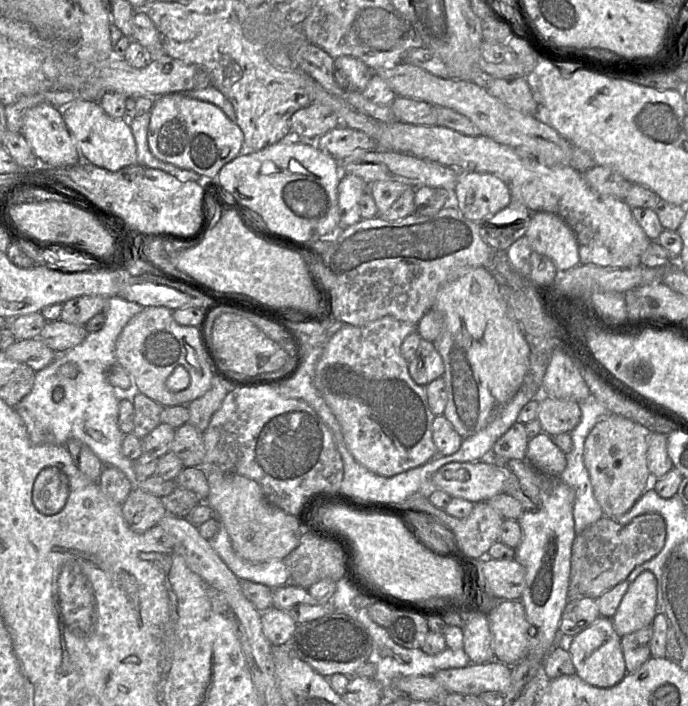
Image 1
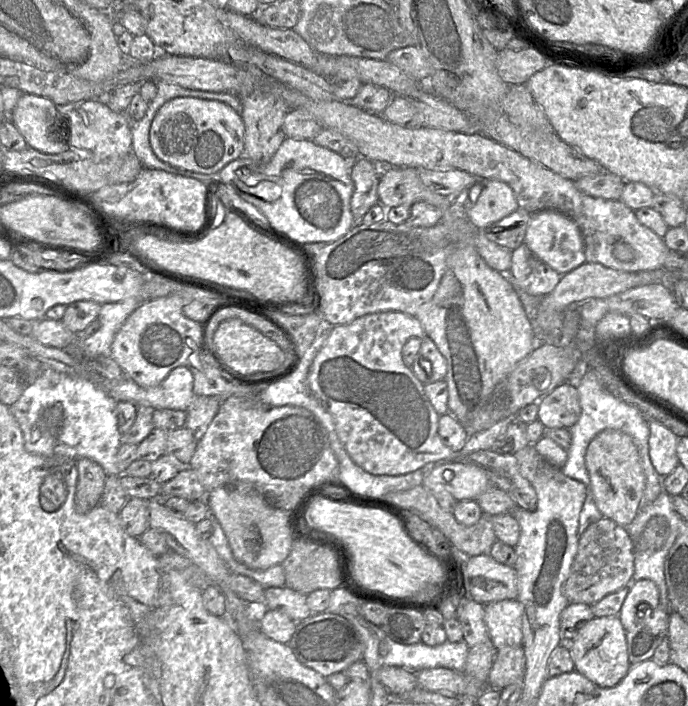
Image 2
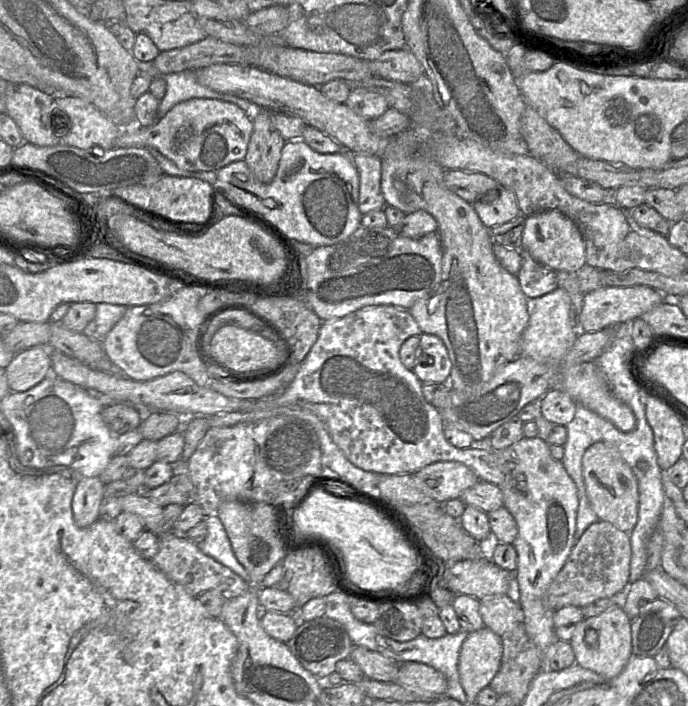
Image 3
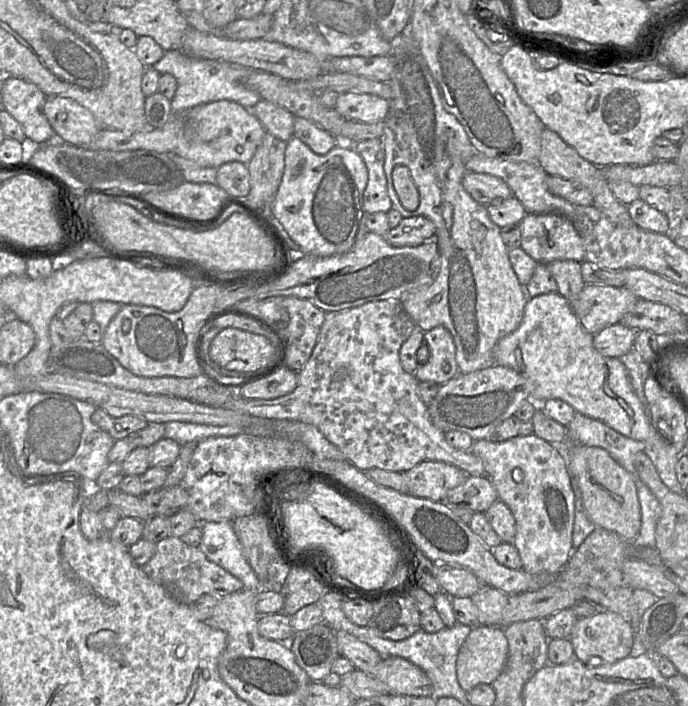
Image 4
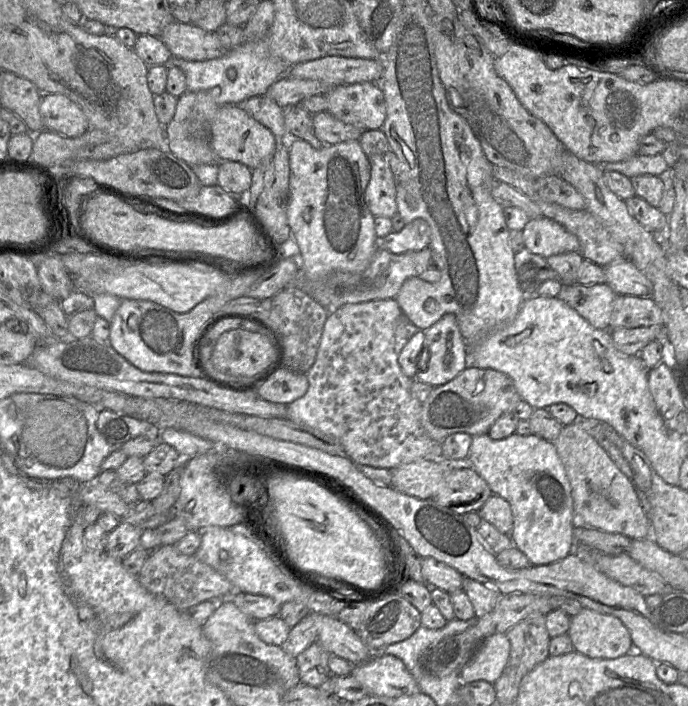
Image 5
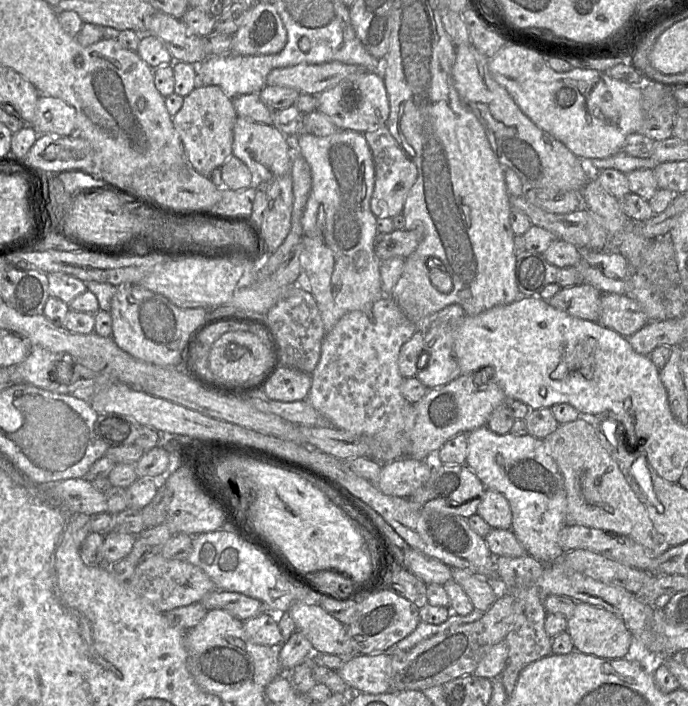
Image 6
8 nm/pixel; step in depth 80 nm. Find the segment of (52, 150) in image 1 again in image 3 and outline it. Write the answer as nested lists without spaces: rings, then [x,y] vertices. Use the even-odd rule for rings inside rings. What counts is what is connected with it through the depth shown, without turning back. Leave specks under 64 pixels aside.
[[[9,84],[6,90],[7,114],[15,121],[24,139],[37,146],[56,146],[64,143],[71,130],[68,115],[55,109],[54,97],[27,84]]]

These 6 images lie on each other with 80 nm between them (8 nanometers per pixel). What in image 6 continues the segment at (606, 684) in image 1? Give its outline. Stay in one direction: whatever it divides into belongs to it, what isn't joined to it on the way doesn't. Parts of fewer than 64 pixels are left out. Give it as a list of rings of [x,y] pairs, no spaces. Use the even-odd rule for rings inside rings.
[[[577,602],[572,615],[567,620],[567,632],[574,650],[599,658],[621,659],[631,654],[635,642],[622,619],[604,608]]]

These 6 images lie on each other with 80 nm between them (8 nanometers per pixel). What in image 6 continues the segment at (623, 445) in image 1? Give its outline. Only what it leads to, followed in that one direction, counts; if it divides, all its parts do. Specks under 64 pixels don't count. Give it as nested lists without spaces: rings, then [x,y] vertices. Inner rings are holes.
[[[576,419],[559,424],[543,441],[563,478],[567,497],[567,523],[628,537],[655,553],[670,548],[655,530],[645,505],[637,498],[589,423]]]

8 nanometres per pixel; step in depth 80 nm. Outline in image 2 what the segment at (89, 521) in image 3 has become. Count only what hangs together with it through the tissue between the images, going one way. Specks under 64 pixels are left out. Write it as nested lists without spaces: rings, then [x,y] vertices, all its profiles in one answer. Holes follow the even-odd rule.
[[[79,458],[75,462],[78,469],[75,508],[84,514],[99,505],[107,475],[97,462],[89,458]]]

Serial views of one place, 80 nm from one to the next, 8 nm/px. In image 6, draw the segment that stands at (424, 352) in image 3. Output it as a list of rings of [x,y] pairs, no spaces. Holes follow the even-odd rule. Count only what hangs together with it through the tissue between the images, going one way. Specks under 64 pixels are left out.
[[[448,305],[425,326],[423,353],[429,357],[428,365],[419,369],[415,377],[428,389],[441,387],[461,375],[454,356],[454,325],[464,316],[460,305]]]

